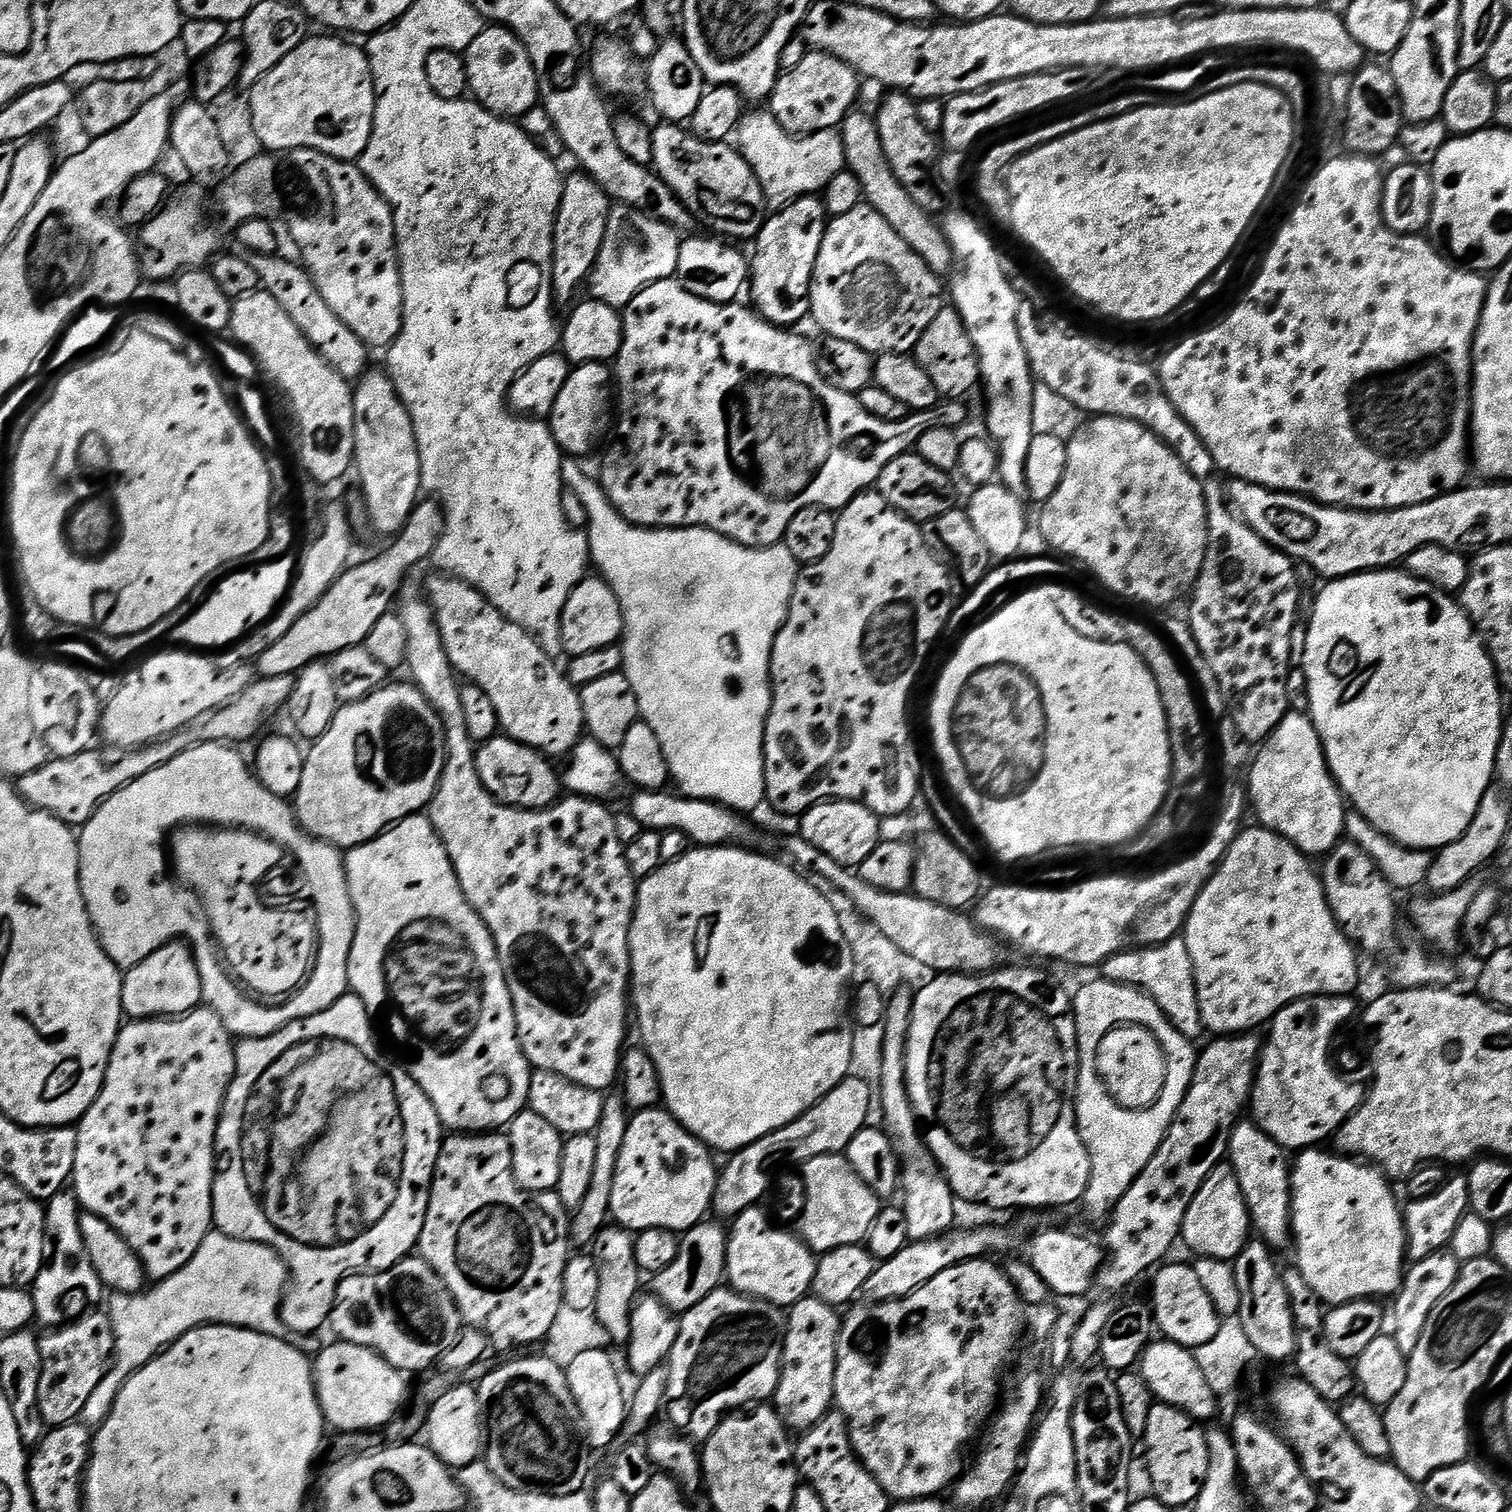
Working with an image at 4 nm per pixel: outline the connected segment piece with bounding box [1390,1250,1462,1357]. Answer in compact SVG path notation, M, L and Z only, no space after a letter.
M1452 1250L1435 1252L1430 1258L1415 1261L1405 1271L1400 1290L1394 1297L1396 1313L1391 1313L1390 1320L1396 1323L1394 1335L1398 1342L1398 1350L1406 1357L1412 1356L1418 1350L1418 1342L1422 1342L1422 1334L1426 1330L1426 1322L1430 1322L1430 1314L1434 1314L1434 1306L1454 1290L1454 1282L1458 1282L1462 1271L1462 1260L1452 1253Z

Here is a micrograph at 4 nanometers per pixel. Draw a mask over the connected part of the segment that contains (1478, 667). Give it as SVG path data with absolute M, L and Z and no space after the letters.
M1390 567L1374 572L1359 572L1353 576L1342 576L1338 580L1328 580L1325 585L1316 596L1316 605L1308 620L1308 637L1304 640L1304 680L1308 683L1307 711L1324 744L1328 771L1336 779L1345 801L1360 812L1362 818L1370 822L1370 826L1394 842L1407 848L1417 848L1420 852L1432 852L1450 846L1450 842L1458 842L1458 838L1466 834L1466 826L1474 822L1474 814L1478 814L1478 802L1482 802L1482 794L1493 787L1496 775L1498 742L1502 738L1506 713L1504 700L1500 697L1502 685L1500 677L1496 675L1492 655L1488 653L1484 639L1477 632L1472 619L1464 613L1459 603L1449 593L1411 576L1407 570Z

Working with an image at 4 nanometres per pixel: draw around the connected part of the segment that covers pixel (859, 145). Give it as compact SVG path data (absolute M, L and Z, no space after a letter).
M860 111L849 112L838 129L844 143L844 163L847 171L854 173L858 178L867 204L875 212L882 214L886 222L890 222L894 234L898 234L898 238L902 238L902 242L906 242L906 246L910 246L914 254L918 254L927 262L932 272L951 273L954 268L952 248L944 236L941 225L937 221L935 224L932 221L935 219L929 213L924 212L922 206L918 206L918 202L914 202L914 198L906 194L906 190L902 190L902 182L894 178L894 170L890 170L890 162L886 162L884 157L875 119L869 113L867 116L866 113Z

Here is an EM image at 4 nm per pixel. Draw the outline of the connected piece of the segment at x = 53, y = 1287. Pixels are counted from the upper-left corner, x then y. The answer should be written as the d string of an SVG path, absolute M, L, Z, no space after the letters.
M71 1191L60 1192L46 1201L44 1208L44 1231L50 1241L50 1259L40 1267L36 1281L30 1286L34 1298L36 1320L55 1330L73 1320L79 1320L96 1304L105 1299L106 1289L98 1278L94 1266L90 1262L90 1254L86 1254L86 1242L82 1242L80 1229L81 1206Z

